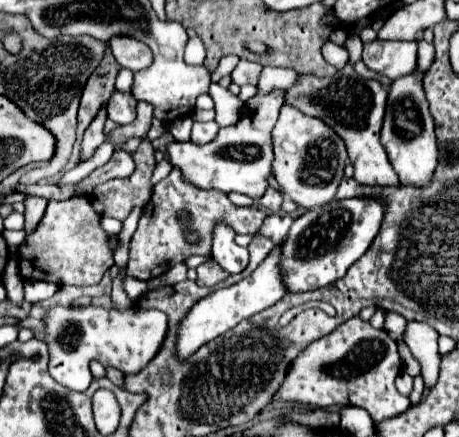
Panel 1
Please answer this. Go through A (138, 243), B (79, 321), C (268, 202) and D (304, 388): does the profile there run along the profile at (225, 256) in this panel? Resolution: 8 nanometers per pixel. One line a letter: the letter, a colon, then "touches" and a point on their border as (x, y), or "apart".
A: touches (212, 232)
B: apart
C: apart
D: apart

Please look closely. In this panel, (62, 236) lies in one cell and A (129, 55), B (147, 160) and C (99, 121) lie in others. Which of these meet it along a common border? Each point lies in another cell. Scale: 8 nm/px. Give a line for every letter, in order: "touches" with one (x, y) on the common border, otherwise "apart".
A: apart
B: touches (94, 207)
C: apart

